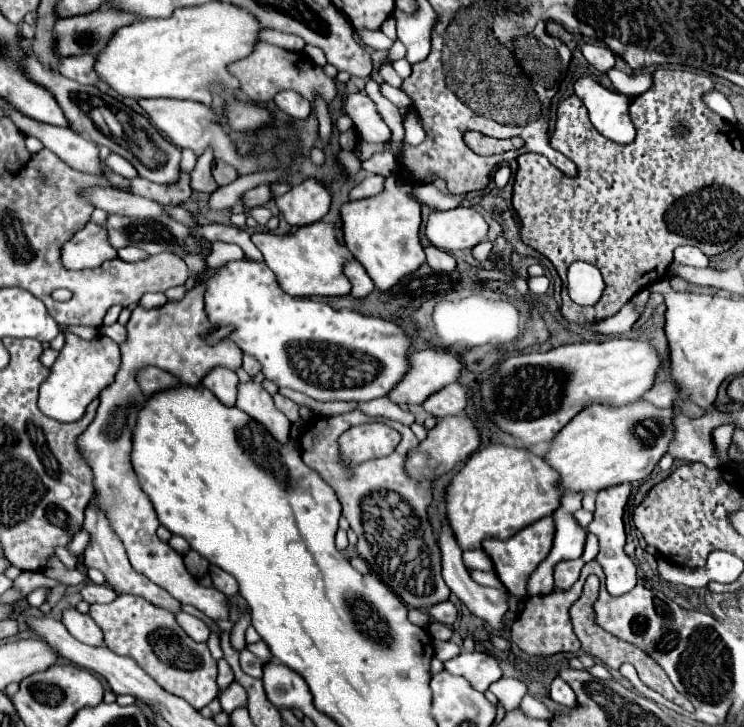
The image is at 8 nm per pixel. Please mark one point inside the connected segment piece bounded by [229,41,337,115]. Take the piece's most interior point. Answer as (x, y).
(269, 69)

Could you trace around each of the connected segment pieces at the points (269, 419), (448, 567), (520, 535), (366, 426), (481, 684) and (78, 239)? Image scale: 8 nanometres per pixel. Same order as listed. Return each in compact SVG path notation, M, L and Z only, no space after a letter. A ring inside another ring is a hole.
M247 381L239 383L239 393L237 393L237 407L249 413L255 421L261 421L277 441L287 441L289 439L289 427L291 423L287 417L273 405L273 397L263 389L261 383L257 381Z
M443 515L443 519L441 519L439 549L441 549L441 559L443 559L443 579L445 579L447 587L463 601L463 605L465 605L473 615L477 615L477 617L481 617L483 621L487 621L493 629L505 627L505 625L503 625L503 615L509 611L509 597L507 597L509 593L507 593L505 589L481 587L481 585L477 585L477 583L471 579L471 575L469 575L469 571L465 569L463 559L461 559L461 553L463 553L463 551L461 551L457 539L455 539L455 535L453 535L453 531L451 531L451 527L449 527L447 519L445 519L445 515Z
M543 517L527 527L523 527L521 531L517 531L513 537L509 539L485 539L481 543L483 551L491 557L495 573L499 577L499 581L505 585L505 589L515 595L515 597L525 597L527 593L527 579L529 575L537 569L537 565L549 555L551 545L553 545L553 535L555 535L555 523L553 517Z
M363 423L347 429L339 437L339 447L347 463L357 465L367 459L385 457L399 445L401 435L383 423Z
M461 651L457 657L445 661L445 671L465 677L473 685L473 689L481 693L485 693L491 683L501 679L499 663L487 653Z
M87 223L61 249L61 259L67 269L89 269L115 257L117 251L107 241L105 227L97 223Z

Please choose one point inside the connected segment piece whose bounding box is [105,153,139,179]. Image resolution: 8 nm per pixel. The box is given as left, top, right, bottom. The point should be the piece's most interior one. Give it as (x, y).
(118, 164)

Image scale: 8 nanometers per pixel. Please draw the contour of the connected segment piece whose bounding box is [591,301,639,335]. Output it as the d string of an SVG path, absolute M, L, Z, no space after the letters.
M629 301L621 307L621 311L617 315L591 325L591 331L605 333L605 335L623 335L623 333L631 331L631 327L637 319L639 319L639 313L635 311L635 305Z

